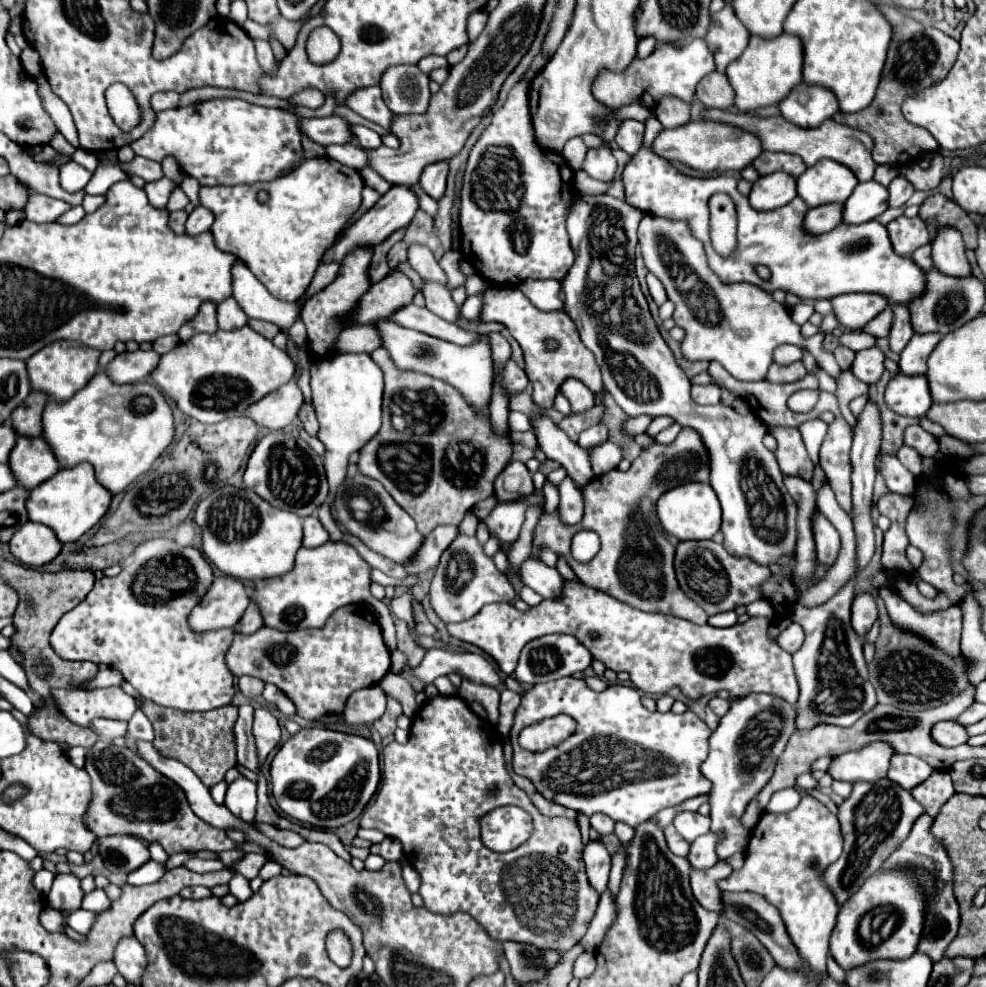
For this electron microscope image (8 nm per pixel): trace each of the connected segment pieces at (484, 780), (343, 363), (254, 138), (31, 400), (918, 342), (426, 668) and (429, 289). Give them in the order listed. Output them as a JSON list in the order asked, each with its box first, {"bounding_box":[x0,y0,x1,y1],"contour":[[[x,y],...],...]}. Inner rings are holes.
[{"bounding_box":[361,695,599,949],"contour":[[[439,695],[435,699],[429,699],[425,703],[423,709],[419,709],[419,713],[415,715],[413,723],[411,723],[411,731],[409,731],[409,741],[405,745],[399,745],[399,743],[389,743],[385,749],[383,749],[383,781],[373,797],[373,801],[365,807],[363,815],[361,815],[361,827],[373,827],[373,829],[379,829],[383,831],[387,837],[393,837],[393,839],[399,839],[403,843],[403,851],[405,851],[405,859],[419,871],[421,875],[421,887],[419,887],[419,895],[423,897],[423,907],[431,913],[439,913],[439,915],[453,915],[453,913],[467,913],[471,915],[493,939],[497,941],[519,941],[519,943],[529,943],[529,945],[535,945],[539,949],[571,949],[573,945],[577,945],[577,941],[585,935],[587,927],[589,927],[589,921],[593,919],[593,913],[597,909],[597,901],[599,901],[599,895],[591,889],[591,885],[587,883],[587,875],[585,875],[585,865],[583,865],[583,845],[581,845],[581,831],[579,831],[579,825],[571,819],[565,819],[565,817],[543,817],[529,801],[529,797],[513,783],[511,775],[507,773],[505,769],[505,759],[503,759],[503,747],[501,747],[501,737],[499,737],[499,731],[493,723],[477,717],[469,705],[461,699],[461,697],[445,697],[445,695]],[[491,787],[497,787],[497,793],[491,795],[489,789]],[[499,805],[519,805],[521,809],[527,809],[527,813],[531,813],[531,819],[533,819],[533,833],[531,837],[515,851],[509,851],[509,853],[495,853],[491,849],[487,849],[483,843],[481,843],[481,837],[479,837],[479,819],[483,815],[489,813],[489,809],[495,809]]]},{"bounding_box":[311,353,383,505],"contour":[[[337,353],[311,367],[311,389],[319,421],[319,441],[325,445],[329,501],[333,505],[337,487],[347,473],[349,455],[359,451],[381,427],[383,371],[367,353]]]},{"bounding_box":[131,99,303,185],"contour":[[[209,99],[183,109],[161,111],[153,129],[133,141],[131,149],[151,161],[173,155],[181,169],[201,185],[235,185],[235,179],[243,179],[239,185],[273,181],[283,169],[301,161],[303,155],[293,113],[251,105],[241,99]]]},{"bounding_box":[11,391,49,437],"contour":[[[31,391],[27,401],[23,401],[23,405],[19,405],[19,409],[15,409],[15,413],[11,413],[13,427],[19,435],[27,435],[27,437],[41,437],[43,435],[41,413],[45,409],[47,399],[49,399],[47,393]]]},{"bounding_box":[899,333,941,375],"contour":[[[915,333],[907,347],[901,351],[899,369],[905,375],[925,375],[927,373],[927,357],[935,349],[935,345],[941,341],[937,333],[919,335]]]},{"bounding_box":[411,647,503,687],"contour":[[[445,647],[427,649],[423,663],[419,667],[415,667],[411,673],[429,685],[429,683],[433,683],[433,679],[437,679],[441,675],[449,675],[451,671],[473,683],[503,687],[493,663],[483,659],[483,655],[449,651]]]},{"bounding_box":[421,281,459,323],"contour":[[[423,281],[421,293],[425,295],[427,309],[445,321],[455,323],[459,319],[459,307],[451,299],[451,291],[443,285],[435,285],[435,281]]]}]

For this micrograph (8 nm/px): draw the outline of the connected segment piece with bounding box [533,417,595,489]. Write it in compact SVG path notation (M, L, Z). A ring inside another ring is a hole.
M537 417L533 421L533 431L537 435L541 451L567 471L577 489L583 489L583 485L593 481L595 473L589 461L591 449L573 443L549 417Z

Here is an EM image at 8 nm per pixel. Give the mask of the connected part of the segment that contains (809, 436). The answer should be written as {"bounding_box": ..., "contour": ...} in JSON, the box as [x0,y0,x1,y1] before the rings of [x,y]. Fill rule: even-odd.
{"bounding_box":[799,419,827,465],"contour":[[[821,419],[807,421],[805,425],[799,425],[799,431],[803,435],[803,443],[807,447],[807,453],[809,453],[811,461],[815,465],[819,465],[819,445],[821,445],[823,437],[827,435],[827,423],[823,423]]]}

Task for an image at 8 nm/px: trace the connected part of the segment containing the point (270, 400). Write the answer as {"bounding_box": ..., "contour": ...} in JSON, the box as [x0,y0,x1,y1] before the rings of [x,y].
{"bounding_box":[245,377,303,431],"contour":[[[293,377],[287,385],[275,389],[267,397],[263,397],[255,405],[251,405],[245,411],[245,415],[251,417],[259,427],[277,431],[277,429],[283,429],[289,423],[293,423],[293,419],[299,415],[301,405],[303,405],[303,395]]]}

